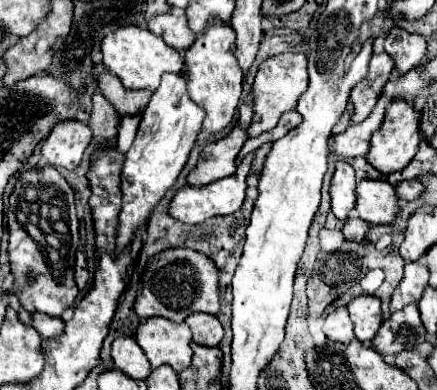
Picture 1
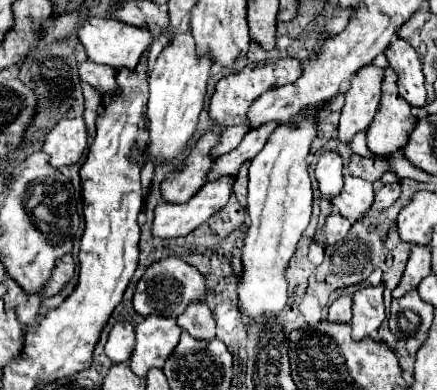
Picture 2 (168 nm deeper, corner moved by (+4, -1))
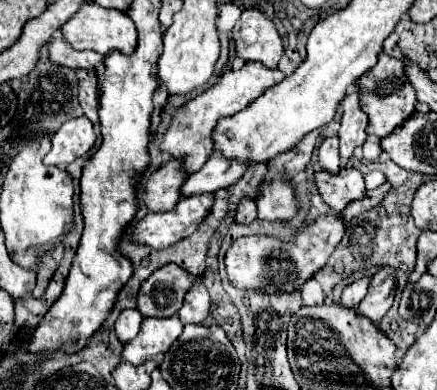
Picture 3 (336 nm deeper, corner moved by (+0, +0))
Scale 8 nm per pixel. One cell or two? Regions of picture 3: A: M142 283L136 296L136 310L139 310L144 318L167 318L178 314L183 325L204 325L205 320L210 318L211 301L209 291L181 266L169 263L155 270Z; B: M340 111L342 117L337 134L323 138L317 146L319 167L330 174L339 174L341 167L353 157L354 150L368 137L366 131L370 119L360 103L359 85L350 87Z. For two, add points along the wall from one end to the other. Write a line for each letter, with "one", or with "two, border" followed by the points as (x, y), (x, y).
A: two, border (197, 282), (184, 295), (183, 303), (178, 313)
B: two, border (337, 134), (340, 162), (343, 165)

